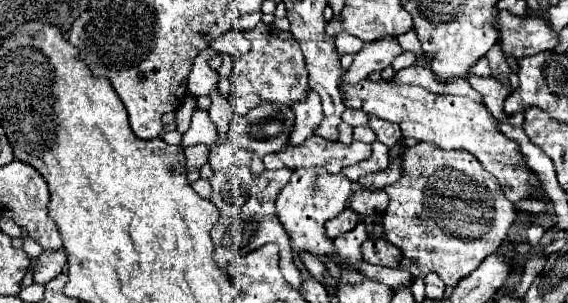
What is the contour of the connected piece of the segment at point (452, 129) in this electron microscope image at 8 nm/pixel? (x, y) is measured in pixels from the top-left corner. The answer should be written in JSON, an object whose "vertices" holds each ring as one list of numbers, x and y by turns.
{"vertices":[[358,82,358,84,340,84,344,104,354,110,364,110,370,116,396,122,404,138,416,138,420,142,436,142,442,150,466,150,480,160,484,170,494,174,500,180,502,192,510,202,528,198,530,194,538,198,542,194,540,186,530,186,528,176,534,172,524,166,524,156,514,140,508,140,496,128,496,118,486,110,484,104,474,102,462,96,442,96,432,94,420,86,404,86,394,82]]}

